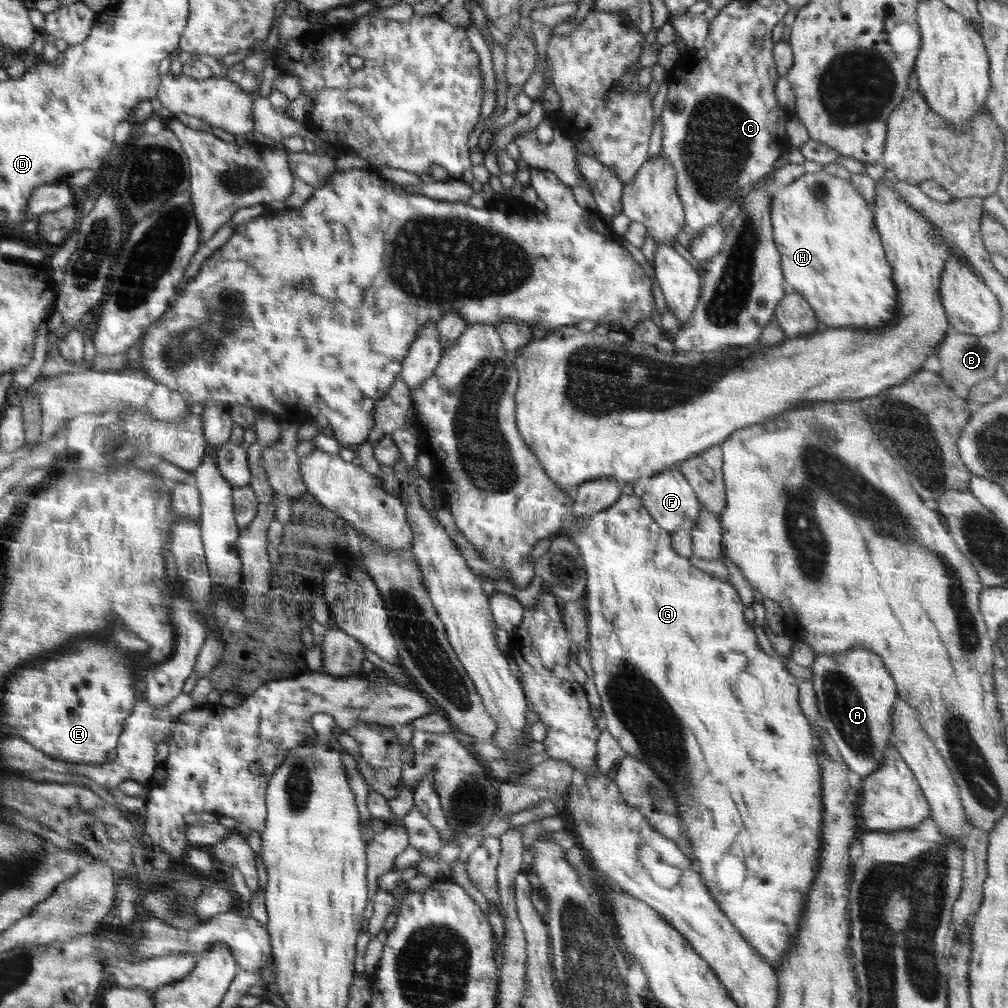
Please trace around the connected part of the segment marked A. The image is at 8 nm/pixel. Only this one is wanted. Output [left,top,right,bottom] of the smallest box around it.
[812,646,899,776]

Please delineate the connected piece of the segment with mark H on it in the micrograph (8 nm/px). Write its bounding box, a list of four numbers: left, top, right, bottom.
[771,171,898,329]

